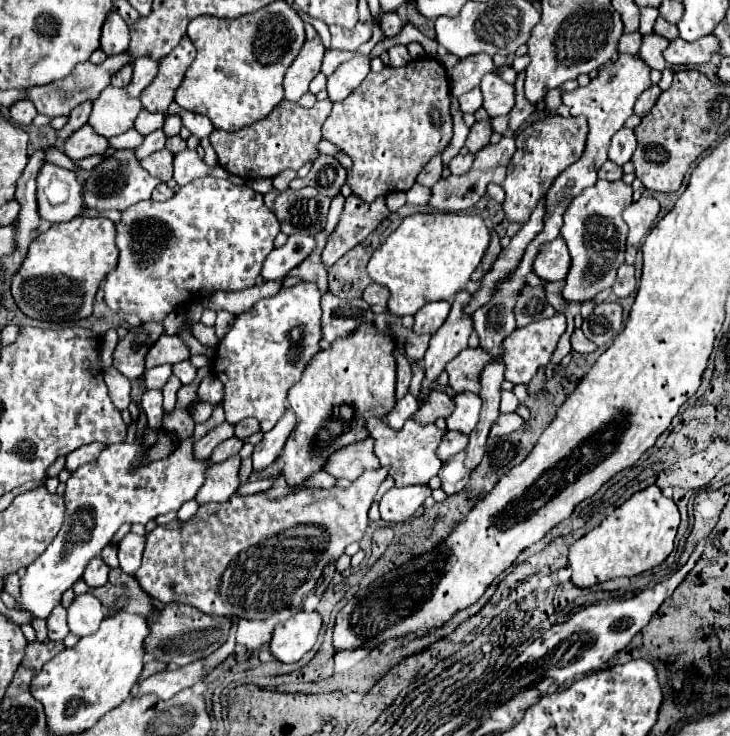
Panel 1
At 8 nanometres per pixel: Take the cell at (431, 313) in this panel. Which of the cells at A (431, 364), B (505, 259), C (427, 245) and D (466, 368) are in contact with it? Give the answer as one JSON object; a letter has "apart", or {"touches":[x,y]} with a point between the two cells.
{"A":{"touches":[445,320]},"B":"apart","C":{"touches":[430,302]},"D":"apart"}

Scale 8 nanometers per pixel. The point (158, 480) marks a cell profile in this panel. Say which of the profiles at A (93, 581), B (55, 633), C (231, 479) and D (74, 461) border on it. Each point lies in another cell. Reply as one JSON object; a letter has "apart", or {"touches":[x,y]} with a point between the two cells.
{"A":{"touches":[88,563]},"B":{"touches":[51,610]},"C":{"touches":[205,480]},"D":{"touches":[90,461]}}

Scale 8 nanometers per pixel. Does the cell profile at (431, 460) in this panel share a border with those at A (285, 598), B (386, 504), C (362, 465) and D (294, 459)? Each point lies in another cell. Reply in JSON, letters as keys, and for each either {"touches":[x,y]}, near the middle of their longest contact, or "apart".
{"A":{"touches":[385,467]},"B":{"touches":[411,484]},"C":{"touches":[374,451]},"D":{"touches":[368,419]}}

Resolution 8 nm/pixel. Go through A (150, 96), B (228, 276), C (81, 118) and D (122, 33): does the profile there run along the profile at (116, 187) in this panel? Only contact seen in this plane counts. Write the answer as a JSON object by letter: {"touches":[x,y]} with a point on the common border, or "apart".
{"A":"apart","B":{"touches":[136,203]},"C":"apart","D":"apart"}

